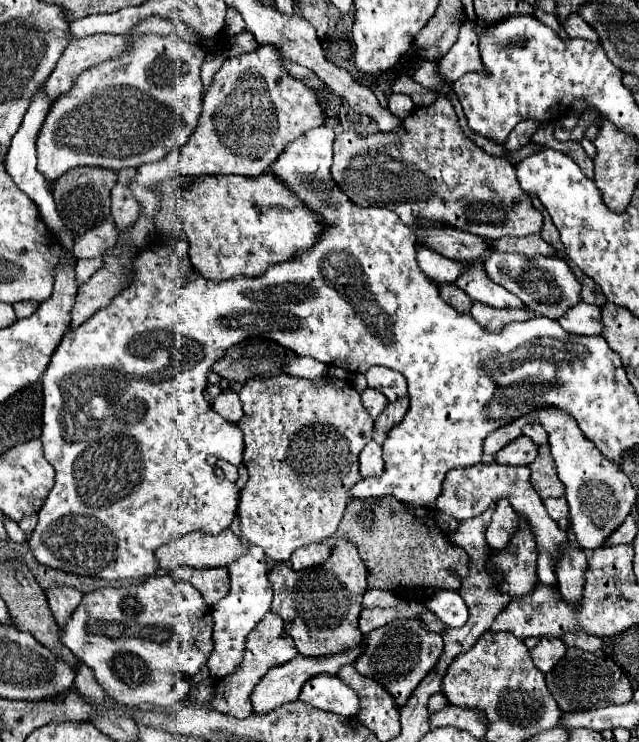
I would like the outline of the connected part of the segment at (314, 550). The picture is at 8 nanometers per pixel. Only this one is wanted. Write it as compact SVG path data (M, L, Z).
M324 543L306 545L304 549L296 549L296 553L292 553L290 565L292 565L292 569L300 571L300 569L314 567L314 565L322 565L328 557L330 557L330 549Z

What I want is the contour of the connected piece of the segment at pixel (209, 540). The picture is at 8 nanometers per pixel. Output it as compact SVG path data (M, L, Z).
M230 529L218 535L194 531L156 549L160 567L170 571L178 565L196 569L224 567L242 557L242 553L248 553L248 547Z

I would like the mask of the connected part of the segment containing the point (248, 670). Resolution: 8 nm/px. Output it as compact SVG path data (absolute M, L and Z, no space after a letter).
M266 613L264 619L256 625L256 629L246 639L246 655L244 655L244 661L240 663L240 671L236 671L234 675L228 675L222 681L216 681L216 695L212 699L212 707L218 709L220 713L226 713L226 715L232 715L232 717L238 717L238 719L244 719L244 717L252 715L250 693L252 693L254 685L258 683L258 679L264 677L264 673L268 669L272 669L276 665L282 665L296 655L298 655L298 651L294 647L294 641L284 631L280 617L276 617L276 613Z

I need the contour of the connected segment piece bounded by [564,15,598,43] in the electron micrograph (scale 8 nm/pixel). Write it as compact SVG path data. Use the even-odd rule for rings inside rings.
M570 15L564 23L564 29L570 37L584 37L592 43L598 43L598 37L596 37L596 31L580 17L580 15Z

